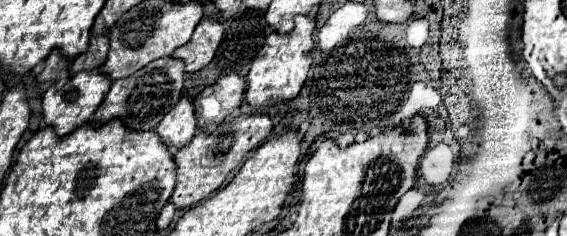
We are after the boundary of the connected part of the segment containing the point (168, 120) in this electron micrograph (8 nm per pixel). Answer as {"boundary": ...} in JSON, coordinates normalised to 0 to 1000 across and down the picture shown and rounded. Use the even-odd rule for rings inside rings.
{"boundary":[[[323,411],[287,496],[287,513],[277,538],[277,572],[291,597],[291,614],[298,614],[298,631],[319,631],[333,614],[344,555],[347,555],[344,470],[340,470],[340,436],[330,411]]]}

